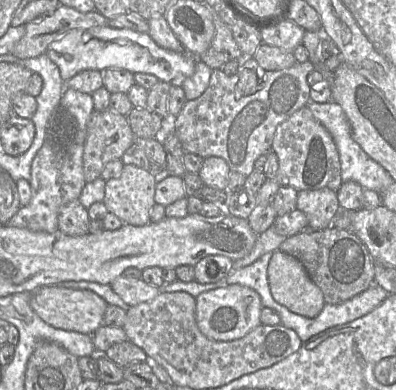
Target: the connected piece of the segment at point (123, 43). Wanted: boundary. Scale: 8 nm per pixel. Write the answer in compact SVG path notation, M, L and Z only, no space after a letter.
M111 26L70 30L52 41L47 47L46 54L58 66L65 83L81 71L103 71L107 68L122 68L133 74L152 74L159 81L176 83L192 76L197 63L197 57L187 52L176 52L160 47L148 33Z

